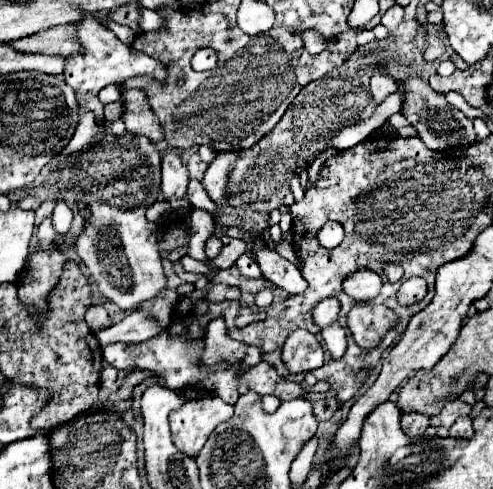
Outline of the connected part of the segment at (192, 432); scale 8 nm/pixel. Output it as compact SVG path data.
M200 398L190 400L182 408L170 414L172 440L178 450L188 456L196 456L206 444L210 432L230 420L234 414L234 406L226 404L220 398Z

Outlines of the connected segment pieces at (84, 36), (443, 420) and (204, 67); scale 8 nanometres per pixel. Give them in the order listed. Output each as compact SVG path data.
M84 16L84 20L78 22L78 28L76 28L76 36L80 40L80 44L84 44L84 52L76 54L76 56L68 56L66 58L66 66L64 66L64 80L66 84L76 92L76 100L80 106L84 106L86 110L94 112L95 119L98 124L104 123L104 113L101 111L101 102L98 98L98 94L104 86L108 84L120 84L132 76L152 76L160 82L166 80L166 68L146 56L146 54L136 54L132 52L130 46L122 44L110 30L106 30L104 24L96 22L94 16Z
M462 400L448 402L448 404L442 408L440 414L436 414L436 416L430 418L430 426L446 426L446 428L450 428L450 426L456 422L456 418L470 414L470 410L472 410L472 408L470 408L468 404L464 404Z
M210 48L198 50L191 60L192 68L198 72L208 71L214 64L216 64L216 52Z

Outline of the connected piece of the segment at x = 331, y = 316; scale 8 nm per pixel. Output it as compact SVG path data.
M328 298L314 308L314 322L320 328L326 328L338 320L338 312L340 312L340 302L336 298Z

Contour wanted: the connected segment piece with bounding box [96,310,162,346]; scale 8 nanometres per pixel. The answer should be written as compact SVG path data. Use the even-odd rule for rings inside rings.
M134 310L130 316L126 316L112 328L96 332L96 338L102 346L106 346L110 342L144 342L160 332L160 324L148 312Z

